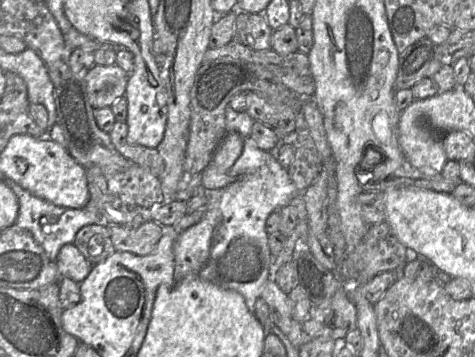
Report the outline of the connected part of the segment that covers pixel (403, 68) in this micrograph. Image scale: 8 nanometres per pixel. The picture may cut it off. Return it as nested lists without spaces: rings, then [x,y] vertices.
[[[422,38],[408,46],[404,52],[399,55],[397,78],[394,83],[395,91],[411,89],[422,79],[432,78],[432,76],[442,67],[442,59],[444,57],[438,51],[438,45],[440,44],[434,44],[428,38]]]

